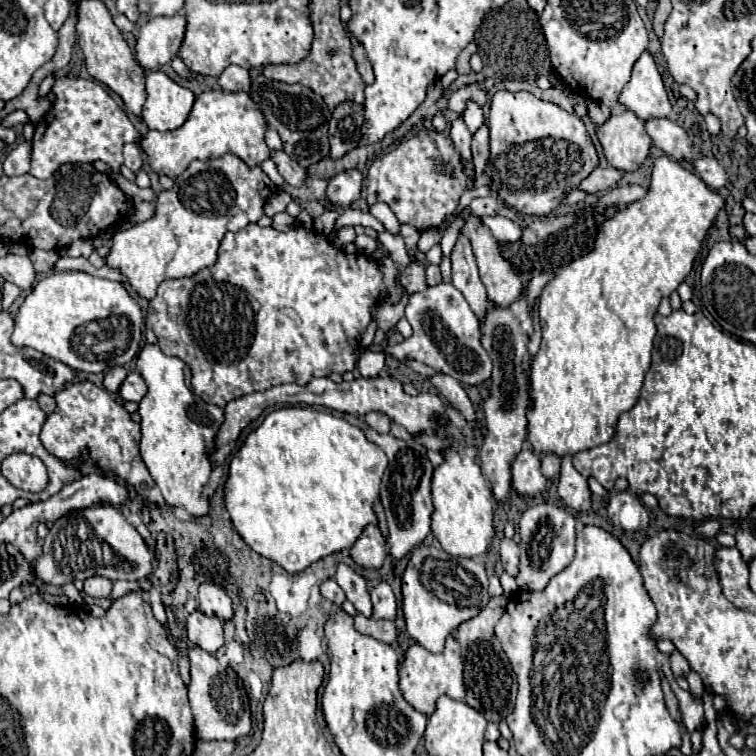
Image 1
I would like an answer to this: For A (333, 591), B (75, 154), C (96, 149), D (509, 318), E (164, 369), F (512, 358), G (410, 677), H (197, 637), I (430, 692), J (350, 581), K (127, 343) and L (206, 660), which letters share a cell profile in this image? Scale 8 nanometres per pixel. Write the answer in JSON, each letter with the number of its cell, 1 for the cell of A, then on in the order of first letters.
{"A":1,"B":2,"C":2,"D":3,"E":4,"F":3,"G":5,"H":6,"I":5,"J":7,"K":8,"L":9}

